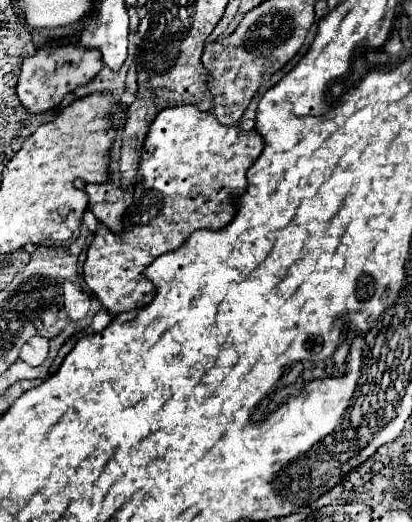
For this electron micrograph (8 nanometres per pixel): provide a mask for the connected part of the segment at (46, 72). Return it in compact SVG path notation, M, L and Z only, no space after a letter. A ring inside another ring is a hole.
M52 42L44 48L40 48L34 56L24 58L22 62L22 72L18 76L18 86L16 94L20 102L32 112L46 112L50 108L60 106L62 98L70 92L74 92L78 86L88 84L102 68L102 56L98 50L82 48L78 44L58 44Z

